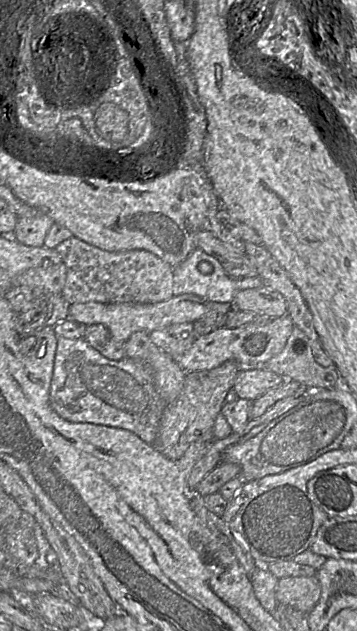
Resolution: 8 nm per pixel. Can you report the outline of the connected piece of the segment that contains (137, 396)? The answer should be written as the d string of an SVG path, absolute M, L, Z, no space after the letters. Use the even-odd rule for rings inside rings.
M58 338L49 400L65 420L126 429L150 445L157 437L165 407L144 363L128 356L110 360L83 338ZM71 403L77 404L79 410L70 412Z

